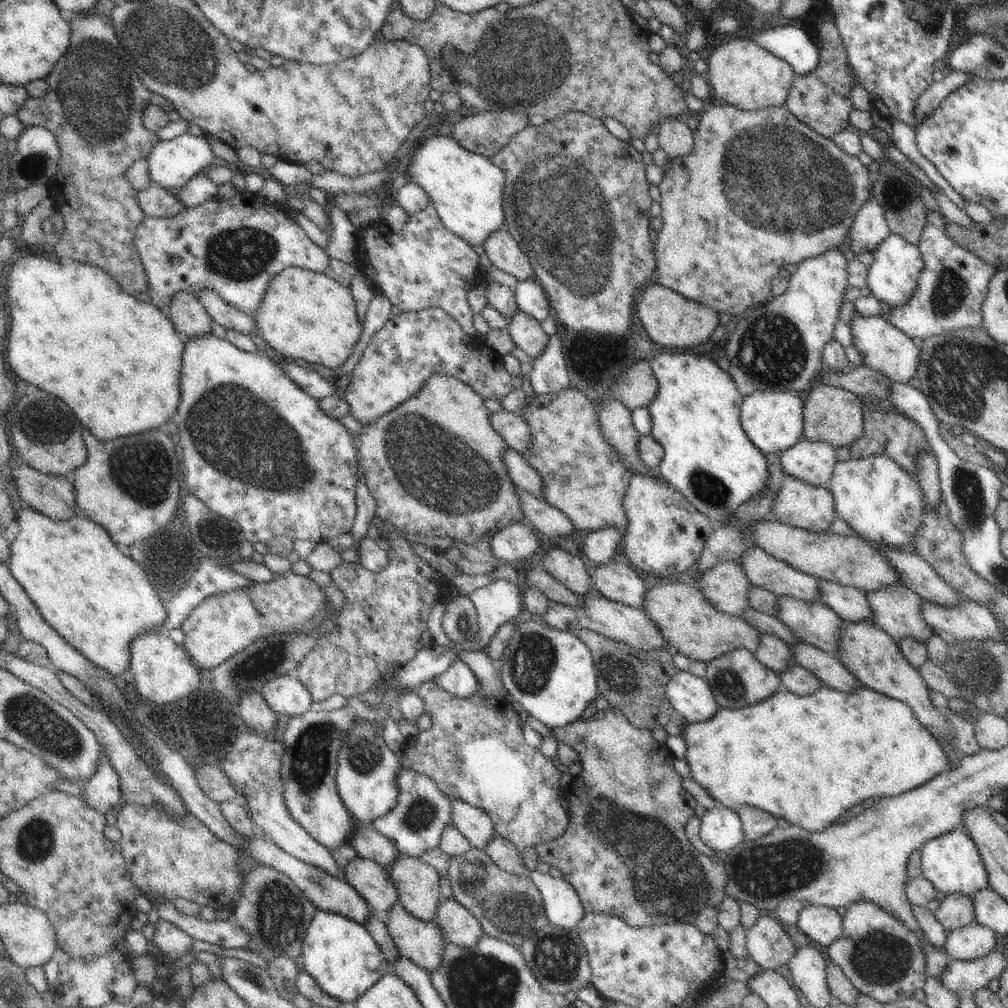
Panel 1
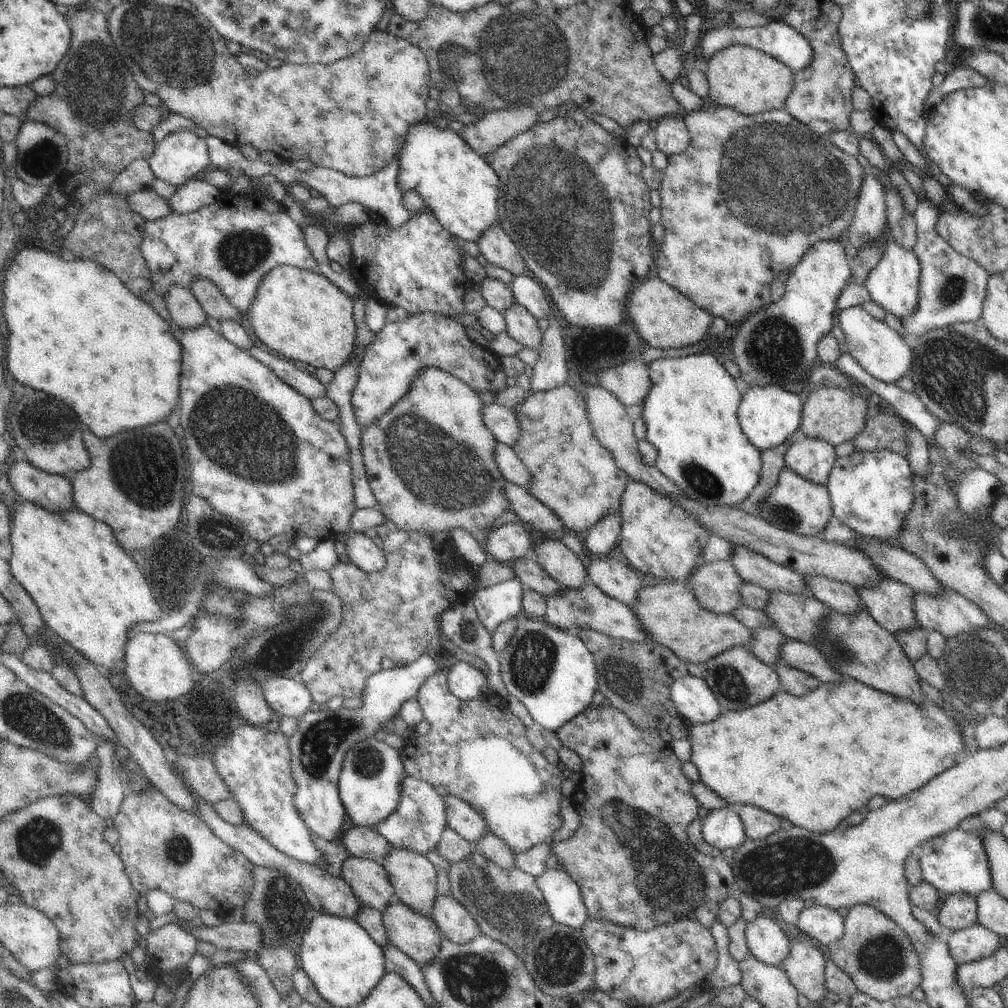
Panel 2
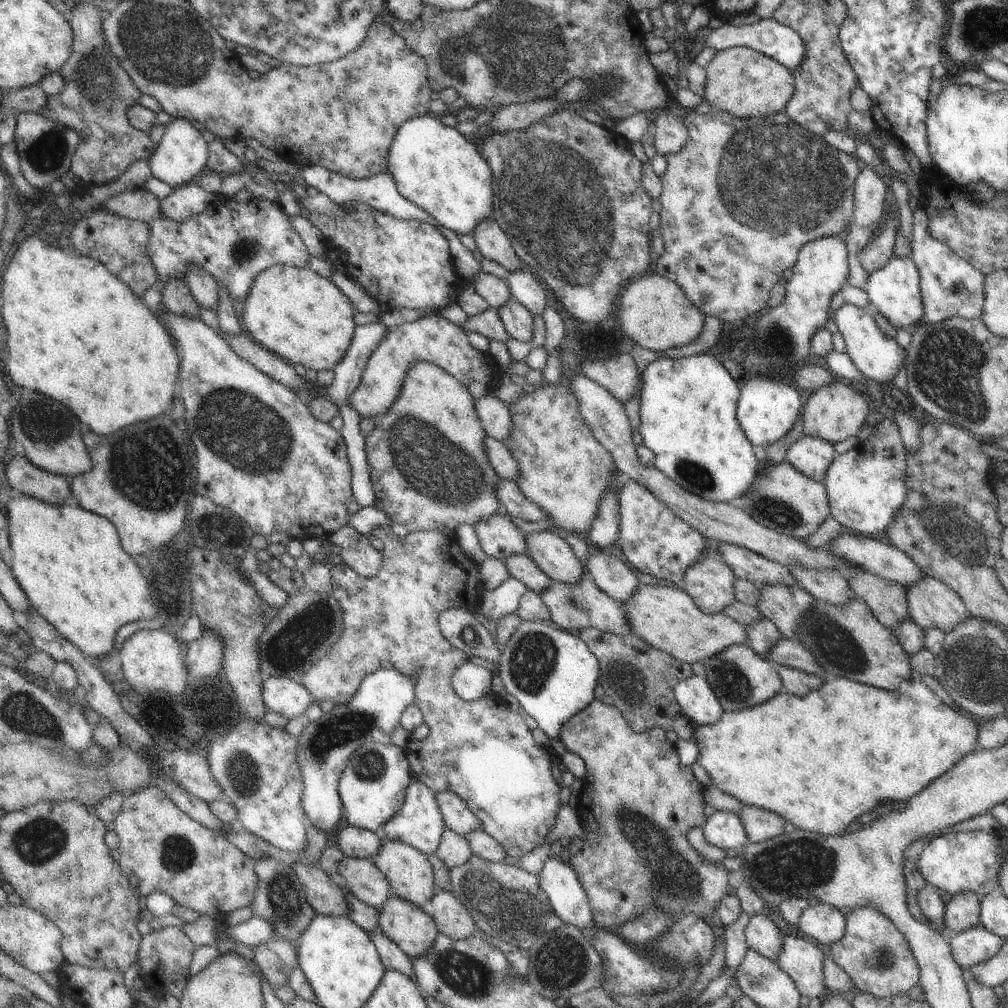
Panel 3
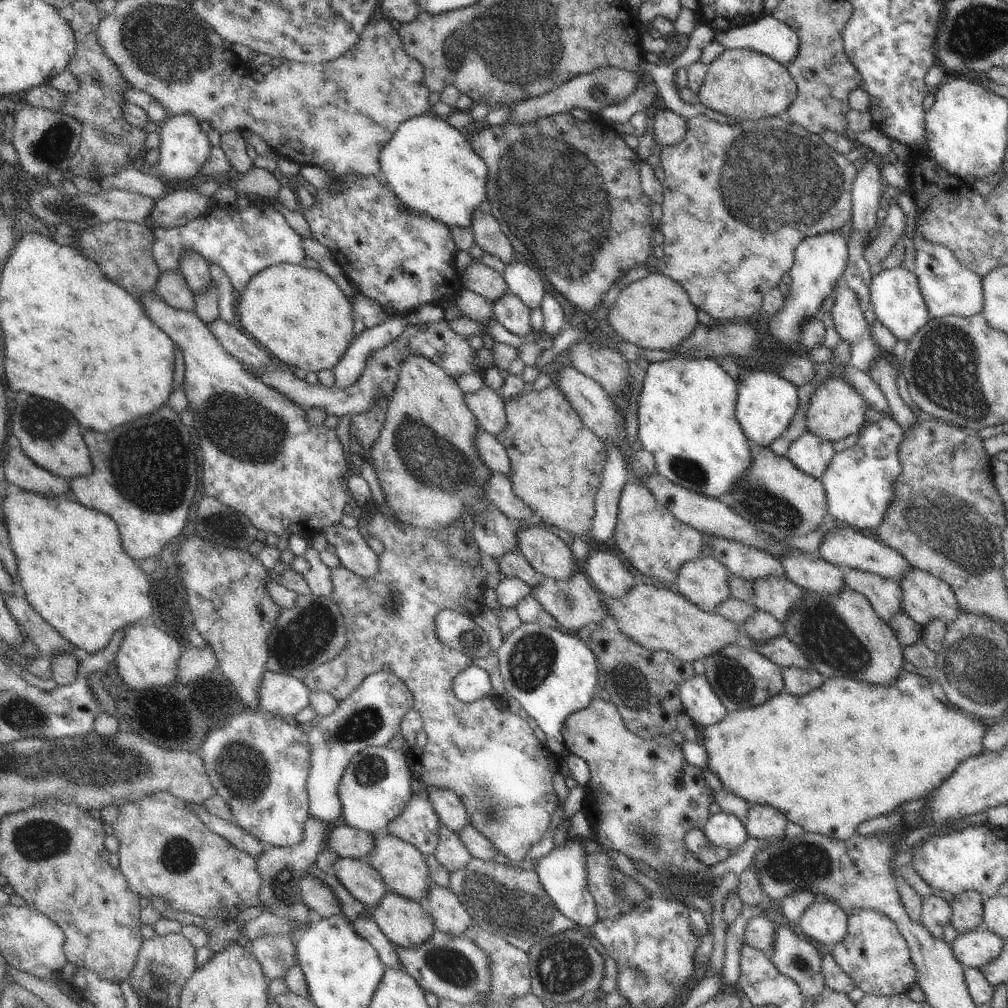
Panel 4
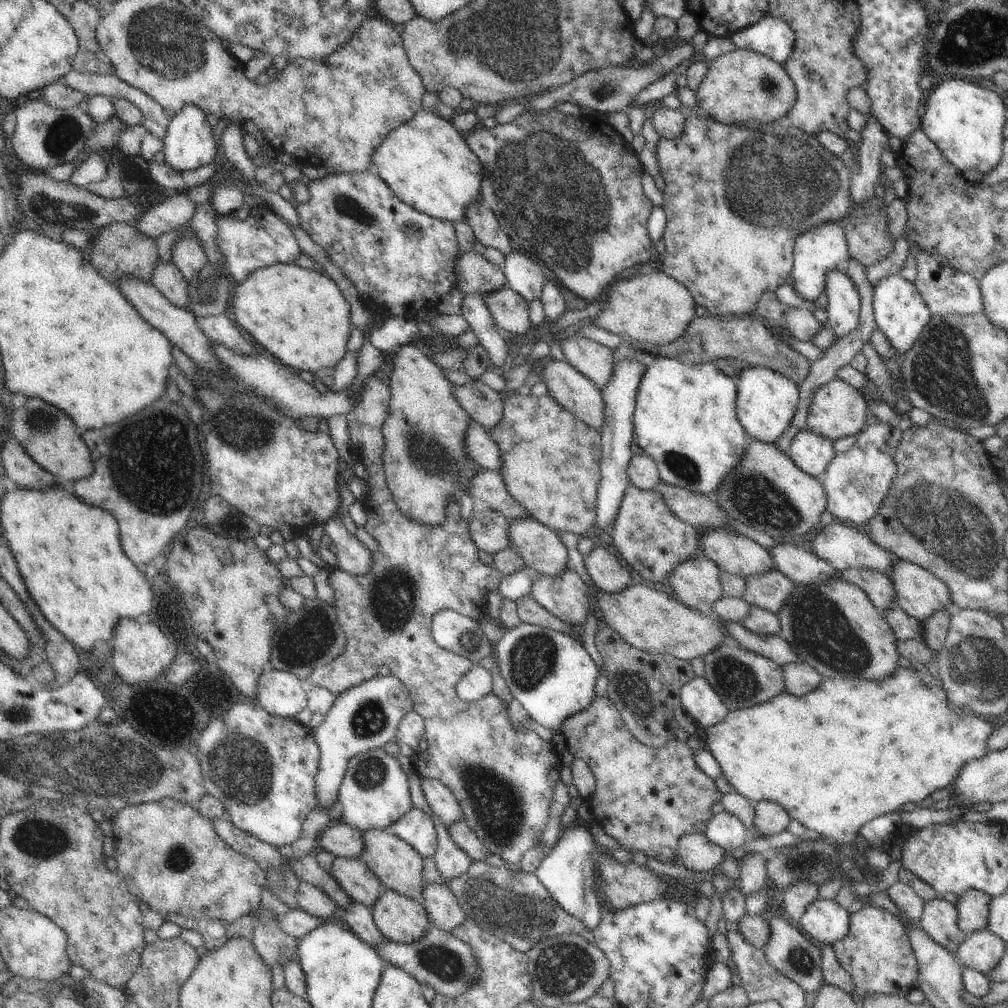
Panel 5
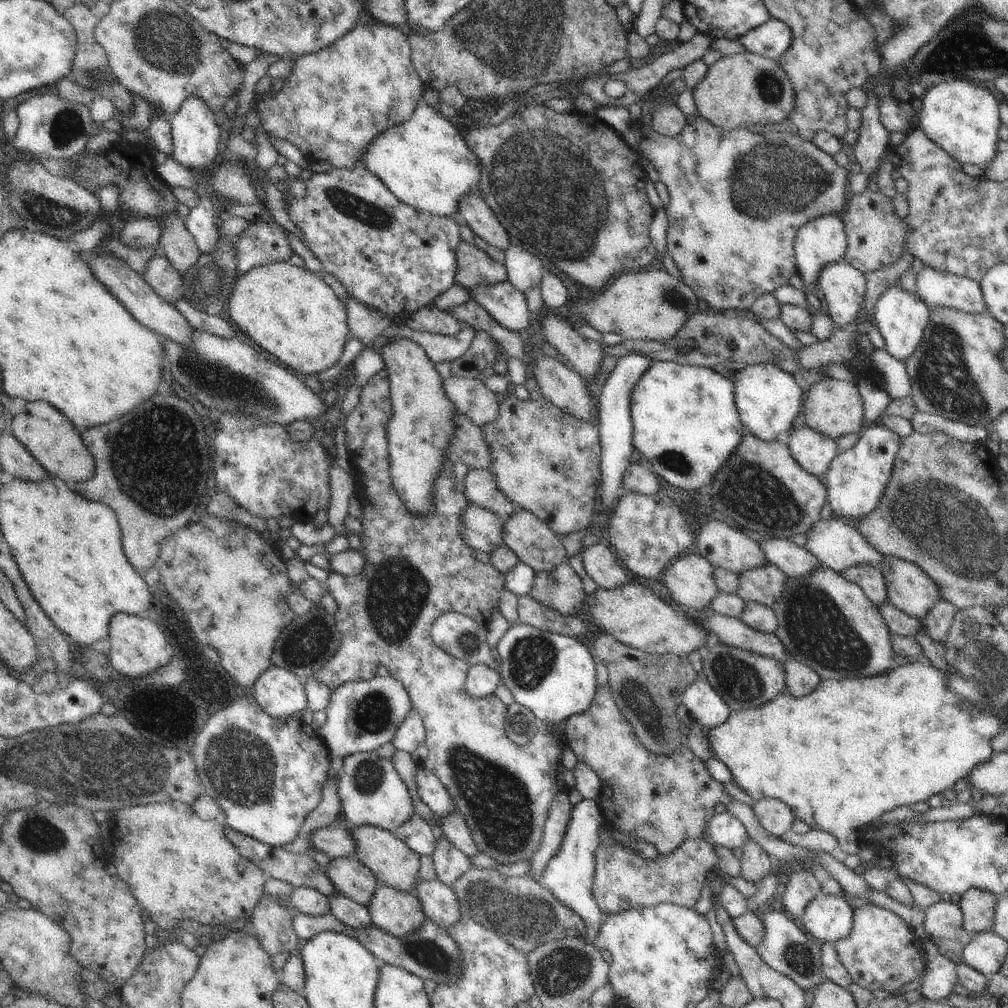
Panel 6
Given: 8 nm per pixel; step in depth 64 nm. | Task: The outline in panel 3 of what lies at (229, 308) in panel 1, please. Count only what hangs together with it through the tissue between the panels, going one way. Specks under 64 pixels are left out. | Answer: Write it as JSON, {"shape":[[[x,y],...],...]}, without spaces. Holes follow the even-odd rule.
{"shape":[[[196,264],[188,266],[186,272],[187,276],[184,280],[199,306],[215,310],[218,306],[218,293],[214,276]]]}

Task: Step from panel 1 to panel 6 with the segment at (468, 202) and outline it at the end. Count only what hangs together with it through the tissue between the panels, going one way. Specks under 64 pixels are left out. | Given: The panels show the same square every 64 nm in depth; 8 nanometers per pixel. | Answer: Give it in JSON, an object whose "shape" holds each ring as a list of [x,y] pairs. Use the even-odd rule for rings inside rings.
{"shape":[[[423,93],[412,116],[376,136],[355,166],[374,174],[400,202],[436,216],[457,217],[460,198],[479,184],[480,161],[459,130],[426,102]]]}

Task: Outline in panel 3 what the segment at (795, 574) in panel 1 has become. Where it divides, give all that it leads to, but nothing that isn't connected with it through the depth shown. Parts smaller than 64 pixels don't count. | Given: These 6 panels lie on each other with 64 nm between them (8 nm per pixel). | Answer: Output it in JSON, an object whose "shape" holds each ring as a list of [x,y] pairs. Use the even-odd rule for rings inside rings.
{"shape":[[[719,542],[718,555],[724,564],[737,576],[753,582],[757,587],[766,584],[782,584],[782,586],[797,586],[790,569],[783,564],[774,562],[762,554],[752,552],[746,547],[732,543]]]}

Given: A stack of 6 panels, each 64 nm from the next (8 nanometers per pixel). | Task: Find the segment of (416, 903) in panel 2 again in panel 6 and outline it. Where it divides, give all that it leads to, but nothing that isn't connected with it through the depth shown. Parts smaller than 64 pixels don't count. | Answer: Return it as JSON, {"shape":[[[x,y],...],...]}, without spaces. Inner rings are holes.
{"shape":[[[350,826],[350,836],[356,842],[355,857],[365,864],[374,873],[381,884],[392,886],[396,890],[404,892],[415,892],[418,882],[418,868],[420,868],[420,856],[412,852],[403,840],[394,836],[389,830],[376,826]]]}

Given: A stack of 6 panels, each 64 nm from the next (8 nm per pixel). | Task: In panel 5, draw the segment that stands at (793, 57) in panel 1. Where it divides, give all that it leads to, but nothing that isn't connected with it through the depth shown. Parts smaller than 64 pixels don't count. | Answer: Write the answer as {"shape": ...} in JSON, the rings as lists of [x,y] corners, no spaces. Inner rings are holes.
{"shape":[[[766,15],[758,24],[730,35],[736,49],[746,49],[768,56],[784,65],[796,42],[794,32],[785,20]]]}

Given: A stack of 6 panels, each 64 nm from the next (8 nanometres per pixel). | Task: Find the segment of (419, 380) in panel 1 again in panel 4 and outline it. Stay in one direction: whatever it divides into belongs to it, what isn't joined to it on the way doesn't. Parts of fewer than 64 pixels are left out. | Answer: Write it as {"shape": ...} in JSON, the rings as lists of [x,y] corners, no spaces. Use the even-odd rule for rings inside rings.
{"shape":[[[441,319],[440,322],[436,323],[426,323],[424,326],[410,325],[410,328],[406,328],[406,330],[404,330],[404,334],[400,336],[400,338],[396,338],[394,342],[390,342],[386,348],[373,351],[367,360],[362,376],[360,376],[354,386],[346,390],[340,390],[334,387],[325,387],[322,384],[313,386],[305,379],[298,379],[296,374],[294,374],[293,369],[285,368],[282,365],[279,367],[278,365],[273,365],[272,370],[260,370],[260,368],[254,368],[254,366],[250,366],[250,364],[244,364],[244,366],[248,366],[248,370],[250,370],[256,378],[260,378],[264,384],[268,384],[268,386],[272,386],[274,390],[278,390],[278,392],[282,392],[284,396],[288,396],[288,398],[290,398],[294,404],[298,404],[305,413],[307,413],[308,410],[312,410],[312,408],[320,408],[320,410],[324,410],[328,416],[332,415],[341,417],[344,416],[344,414],[352,415],[370,410],[370,408],[374,406],[374,402],[376,402],[378,398],[382,398],[382,396],[390,399],[390,396],[394,392],[394,386],[396,386],[396,382],[398,382],[400,366],[402,366],[404,358],[406,358],[406,356],[410,356],[410,354],[416,354],[416,356],[424,356],[424,358],[428,358],[428,360],[431,360],[434,364],[443,368],[451,377],[454,378],[458,378],[458,376],[462,376],[462,374],[470,374],[478,370],[478,358],[476,358],[476,351],[470,347],[467,338],[465,336],[460,336],[460,334],[456,334],[456,332],[454,332],[454,330],[446,324],[444,319]]]}

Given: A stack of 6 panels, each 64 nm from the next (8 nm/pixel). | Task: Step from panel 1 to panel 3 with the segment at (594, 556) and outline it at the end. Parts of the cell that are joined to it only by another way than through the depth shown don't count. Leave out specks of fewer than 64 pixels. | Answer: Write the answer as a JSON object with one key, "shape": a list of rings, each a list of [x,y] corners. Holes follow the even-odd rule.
{"shape":[[[610,490],[600,498],[596,518],[588,531],[590,542],[598,550],[604,550],[607,546],[614,545],[618,540],[619,522],[619,492]]]}

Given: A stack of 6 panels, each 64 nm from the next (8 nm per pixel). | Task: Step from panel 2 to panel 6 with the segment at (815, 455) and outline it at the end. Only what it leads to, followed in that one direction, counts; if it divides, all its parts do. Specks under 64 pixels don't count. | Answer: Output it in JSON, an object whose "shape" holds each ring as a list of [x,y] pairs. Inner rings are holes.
{"shape":[[[806,424],[791,428],[784,439],[792,458],[806,472],[819,478],[827,472],[830,463],[839,454],[836,442],[830,436],[824,436]]]}

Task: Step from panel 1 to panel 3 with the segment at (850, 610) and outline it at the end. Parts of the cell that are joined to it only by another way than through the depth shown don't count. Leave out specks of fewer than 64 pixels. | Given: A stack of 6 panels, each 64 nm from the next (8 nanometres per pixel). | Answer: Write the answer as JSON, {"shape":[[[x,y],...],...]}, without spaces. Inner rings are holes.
{"shape":[[[790,566],[790,574],[794,576],[797,586],[808,591],[815,599],[844,606],[850,598],[856,597],[847,577],[842,576],[838,569],[806,570],[802,566]]]}

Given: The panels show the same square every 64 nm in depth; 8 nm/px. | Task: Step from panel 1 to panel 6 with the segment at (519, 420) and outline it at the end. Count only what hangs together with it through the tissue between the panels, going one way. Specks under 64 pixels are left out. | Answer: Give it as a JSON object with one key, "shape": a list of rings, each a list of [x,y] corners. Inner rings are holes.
{"shape":[[[452,376],[444,379],[442,386],[457,412],[468,416],[476,426],[490,424],[498,418],[503,396],[490,391],[479,379]]]}

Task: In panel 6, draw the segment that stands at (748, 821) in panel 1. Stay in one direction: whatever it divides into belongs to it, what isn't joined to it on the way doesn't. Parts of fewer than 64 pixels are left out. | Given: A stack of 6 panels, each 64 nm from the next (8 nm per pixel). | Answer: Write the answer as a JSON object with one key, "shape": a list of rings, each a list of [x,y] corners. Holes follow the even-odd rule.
{"shape":[[[762,799],[752,807],[762,828],[777,837],[784,836],[795,820],[790,806],[782,800]]]}

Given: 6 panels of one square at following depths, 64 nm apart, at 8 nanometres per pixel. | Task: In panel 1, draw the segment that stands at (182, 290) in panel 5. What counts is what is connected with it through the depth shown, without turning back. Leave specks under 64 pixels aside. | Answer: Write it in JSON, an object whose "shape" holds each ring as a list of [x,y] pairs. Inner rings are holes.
{"shape":[[[176,292],[166,311],[177,332],[187,340],[202,338],[212,331],[213,319],[194,294]]]}

